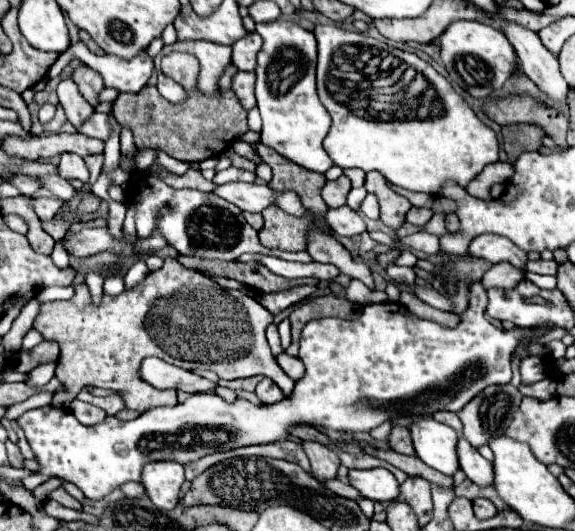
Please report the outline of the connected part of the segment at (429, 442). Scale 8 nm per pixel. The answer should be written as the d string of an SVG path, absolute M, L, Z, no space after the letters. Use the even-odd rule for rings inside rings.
M427 416L409 426L409 430L415 452L427 466L447 476L453 476L461 468L457 460L459 434L453 428L439 424L431 416Z

